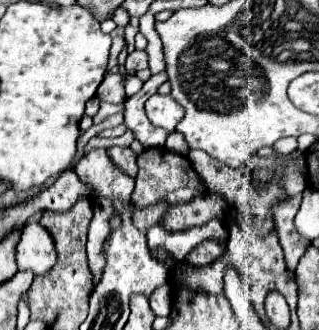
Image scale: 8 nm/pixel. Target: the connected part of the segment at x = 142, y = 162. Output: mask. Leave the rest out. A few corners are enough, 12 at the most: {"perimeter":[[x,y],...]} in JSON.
{"perimeter":[[166,147],[138,155],[134,205],[206,195],[188,157]]}

